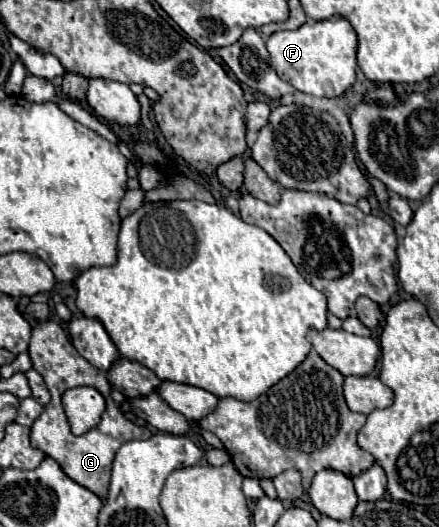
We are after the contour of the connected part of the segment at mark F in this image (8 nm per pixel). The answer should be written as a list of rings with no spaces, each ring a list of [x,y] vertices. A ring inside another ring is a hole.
[[[331,17],[323,21],[307,21],[293,31],[275,31],[267,39],[267,51],[277,75],[301,93],[341,97],[355,83],[357,35],[345,19]]]

